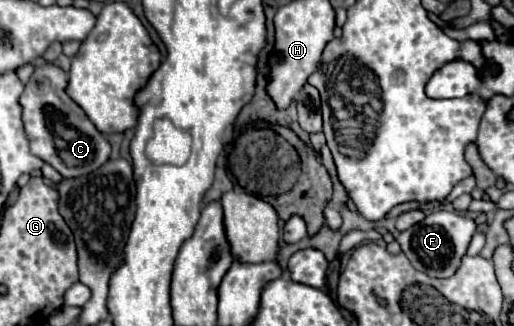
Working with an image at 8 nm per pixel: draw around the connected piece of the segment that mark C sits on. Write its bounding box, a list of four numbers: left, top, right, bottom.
[20,64,112,178]

